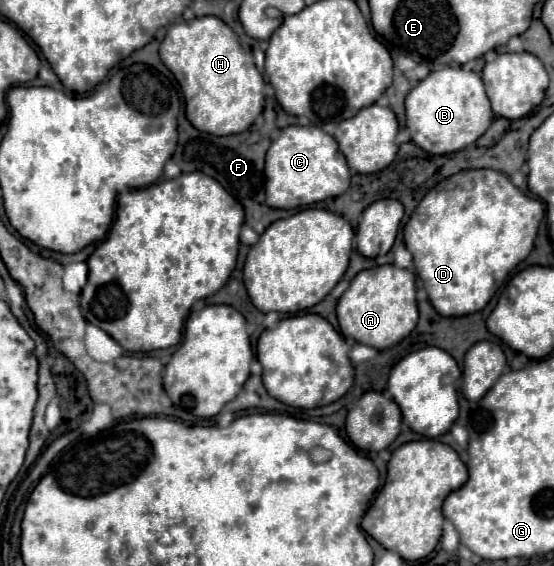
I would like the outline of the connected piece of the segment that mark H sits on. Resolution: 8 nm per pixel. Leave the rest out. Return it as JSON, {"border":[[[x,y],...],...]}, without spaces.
{"border":[[[203,16],[171,24],[161,42],[159,56],[181,84],[185,114],[197,130],[215,136],[239,134],[263,112],[263,76],[257,70],[251,52],[239,44],[235,32],[221,18]]]}

